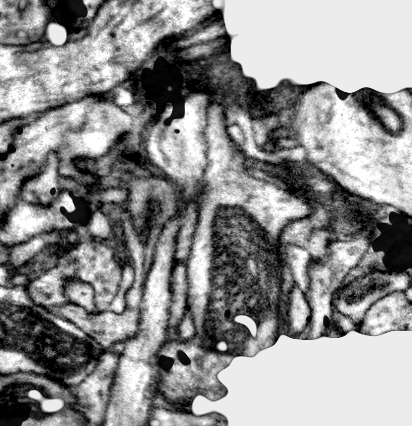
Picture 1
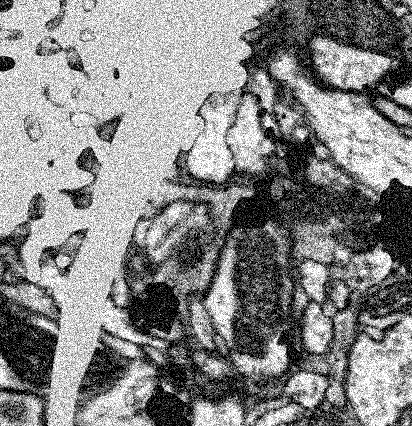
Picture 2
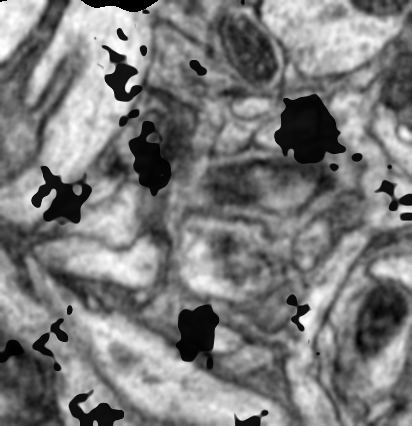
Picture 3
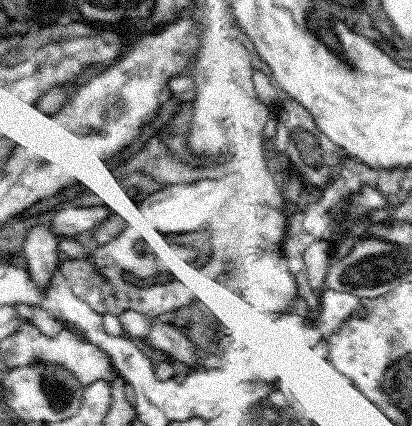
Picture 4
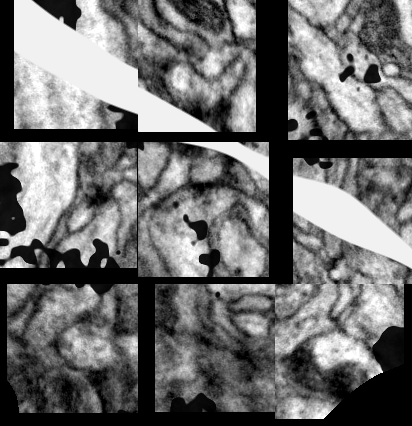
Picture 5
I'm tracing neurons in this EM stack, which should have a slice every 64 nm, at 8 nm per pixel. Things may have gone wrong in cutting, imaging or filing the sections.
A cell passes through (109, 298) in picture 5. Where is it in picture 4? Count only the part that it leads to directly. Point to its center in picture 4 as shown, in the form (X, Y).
(178, 85)

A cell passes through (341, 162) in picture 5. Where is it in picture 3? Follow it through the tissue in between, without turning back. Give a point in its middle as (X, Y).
(316, 237)

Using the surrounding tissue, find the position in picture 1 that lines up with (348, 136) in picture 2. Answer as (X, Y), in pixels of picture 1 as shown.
(318, 130)

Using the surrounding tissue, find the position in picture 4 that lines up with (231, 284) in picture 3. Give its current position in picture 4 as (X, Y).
(135, 249)

